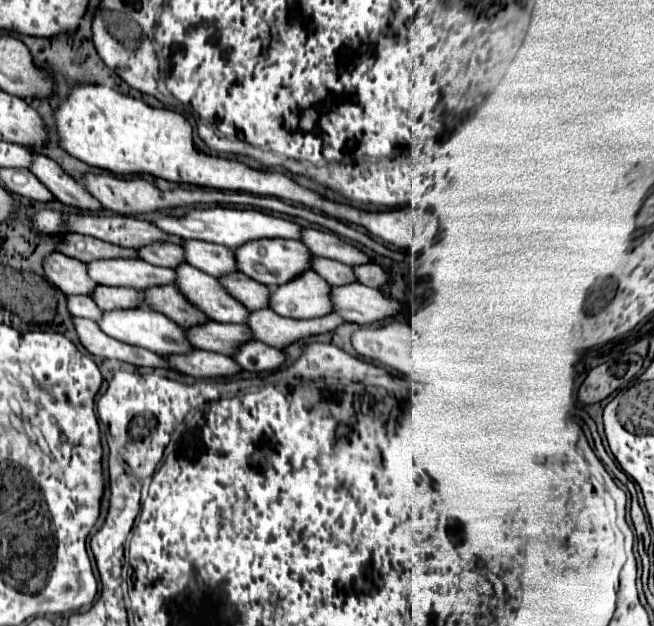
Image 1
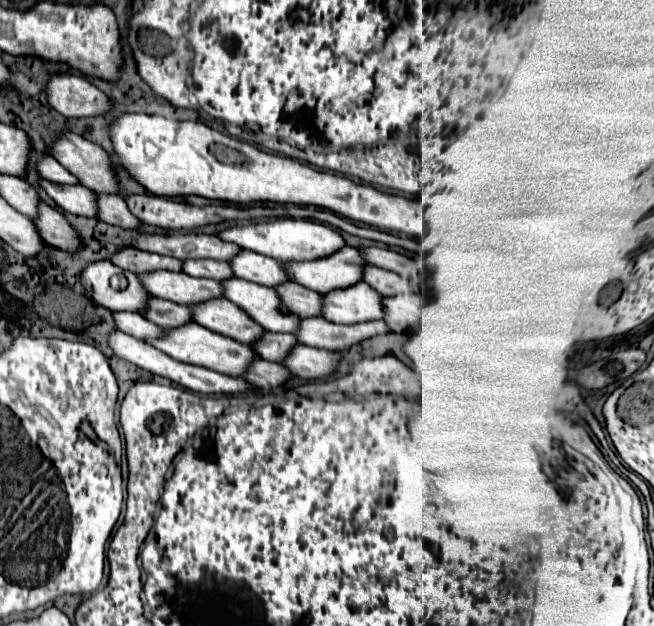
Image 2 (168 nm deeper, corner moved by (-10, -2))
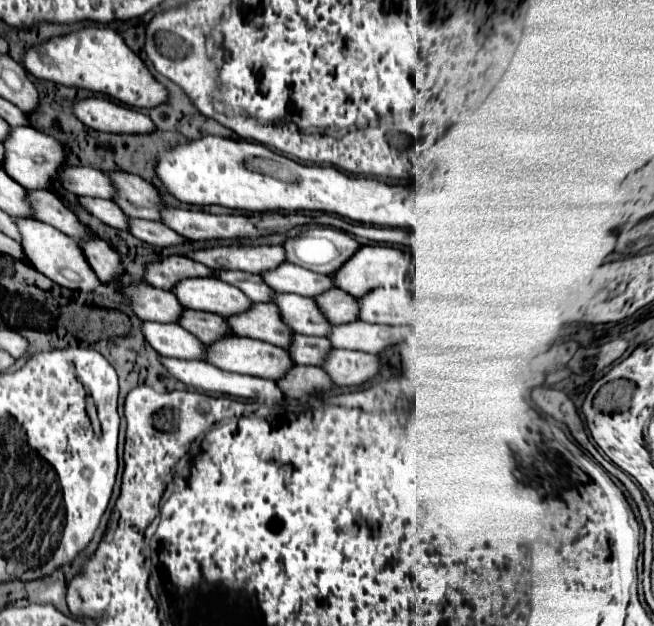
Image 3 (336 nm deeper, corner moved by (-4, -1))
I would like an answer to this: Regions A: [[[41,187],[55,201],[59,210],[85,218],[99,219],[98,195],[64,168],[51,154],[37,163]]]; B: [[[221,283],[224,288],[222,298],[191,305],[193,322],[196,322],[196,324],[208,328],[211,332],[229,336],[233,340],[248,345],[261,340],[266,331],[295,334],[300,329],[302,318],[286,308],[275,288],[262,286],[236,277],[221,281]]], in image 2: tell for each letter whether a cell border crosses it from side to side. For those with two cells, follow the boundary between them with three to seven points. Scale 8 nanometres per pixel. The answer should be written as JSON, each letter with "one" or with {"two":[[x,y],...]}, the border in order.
{"A":{"two":[[42,179],[62,184],[81,183]]},"B":{"two":[[222,297],[226,297],[241,307],[267,330]]}}

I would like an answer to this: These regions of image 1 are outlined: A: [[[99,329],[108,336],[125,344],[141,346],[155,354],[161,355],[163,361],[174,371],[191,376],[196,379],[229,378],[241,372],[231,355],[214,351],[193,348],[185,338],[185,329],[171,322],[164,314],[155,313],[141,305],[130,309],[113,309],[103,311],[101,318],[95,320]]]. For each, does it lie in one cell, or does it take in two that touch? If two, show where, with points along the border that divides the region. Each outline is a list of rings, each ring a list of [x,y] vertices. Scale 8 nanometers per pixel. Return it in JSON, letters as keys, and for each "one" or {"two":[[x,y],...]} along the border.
{"A":{"two":[[193,349],[177,352],[161,355]]}}

